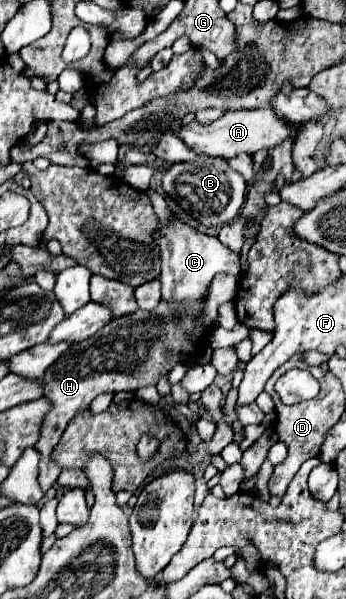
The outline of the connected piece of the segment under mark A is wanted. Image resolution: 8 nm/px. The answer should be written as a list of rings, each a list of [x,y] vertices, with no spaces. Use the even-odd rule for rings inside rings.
[[[252,109],[252,111],[224,111],[224,115],[220,119],[206,123],[206,125],[192,121],[188,125],[182,125],[176,135],[194,153],[232,159],[240,153],[254,155],[260,149],[270,149],[270,147],[278,145],[278,141],[284,141],[286,137],[296,135],[296,127],[286,125],[284,121],[278,121],[270,109]]]

